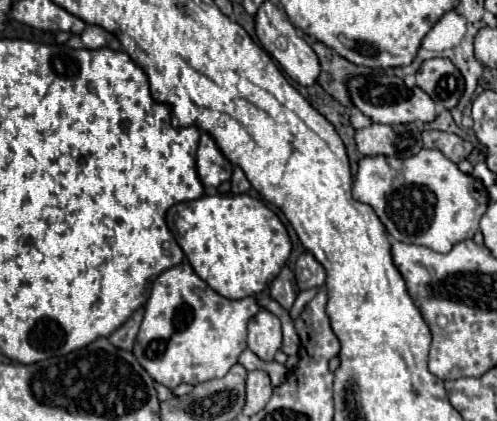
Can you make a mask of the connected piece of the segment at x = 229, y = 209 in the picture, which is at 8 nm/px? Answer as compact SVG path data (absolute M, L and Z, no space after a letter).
M248 194L208 196L176 204L176 242L194 272L230 300L264 292L286 264L292 244L280 218Z

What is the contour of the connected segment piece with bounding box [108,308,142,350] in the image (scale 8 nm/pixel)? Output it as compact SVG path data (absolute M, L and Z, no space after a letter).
M138 308L118 330L114 330L114 334L108 336L108 340L110 340L114 346L122 348L122 350L132 350L140 324L142 324L142 308Z

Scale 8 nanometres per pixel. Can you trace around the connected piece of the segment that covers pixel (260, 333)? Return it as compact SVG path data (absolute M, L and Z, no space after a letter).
M260 310L248 322L248 348L262 360L274 360L276 350L282 346L280 320L266 310Z

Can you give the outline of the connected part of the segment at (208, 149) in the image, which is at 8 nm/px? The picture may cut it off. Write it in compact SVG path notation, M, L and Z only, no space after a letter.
M202 134L200 138L200 148L196 154L196 170L198 178L204 184L204 188L216 188L222 182L230 180L232 176L232 166L224 158L224 154L218 150L210 134Z

